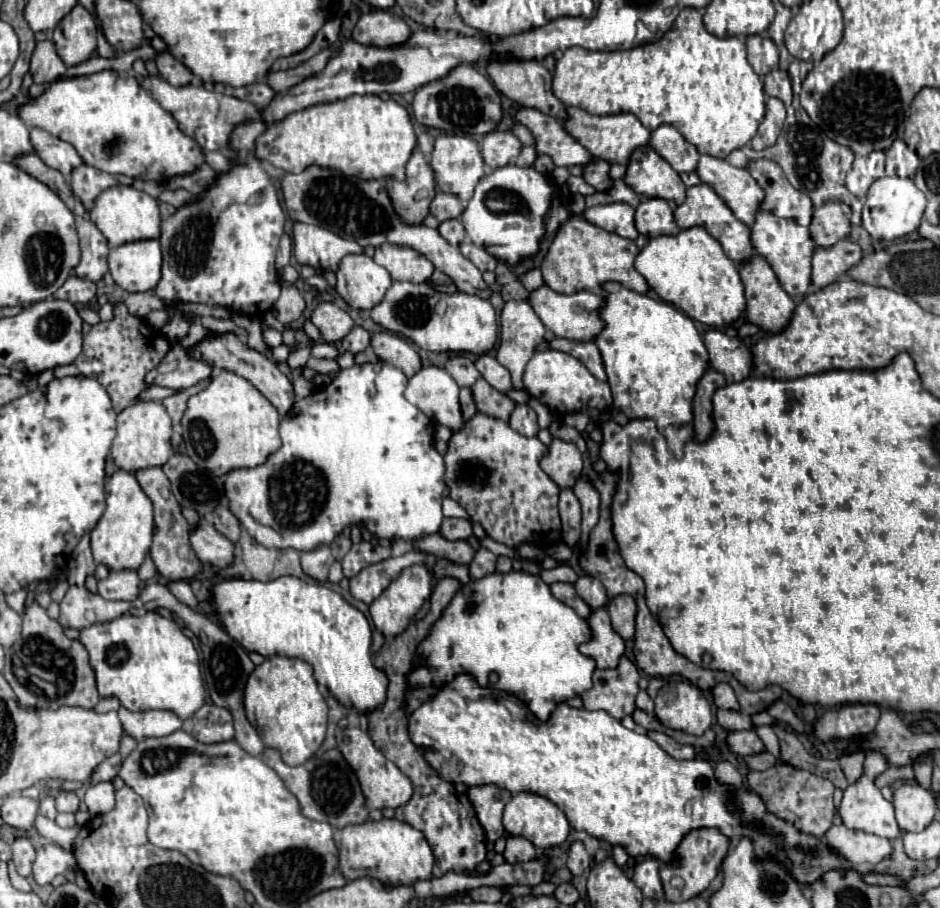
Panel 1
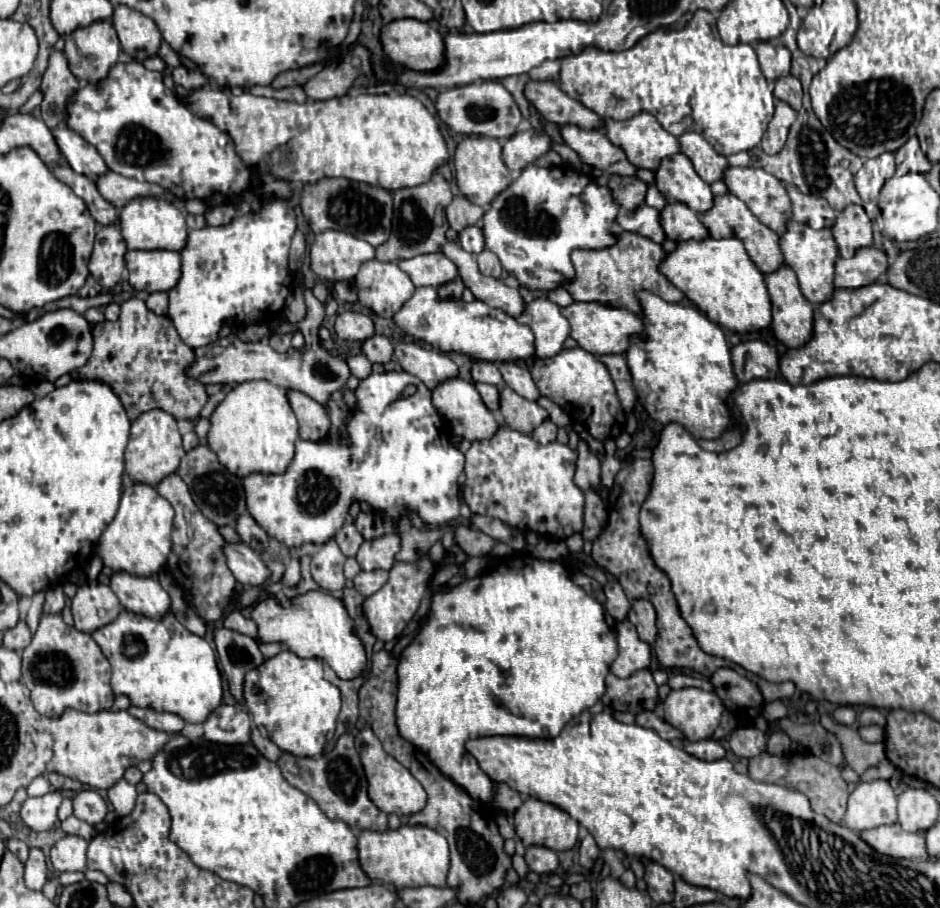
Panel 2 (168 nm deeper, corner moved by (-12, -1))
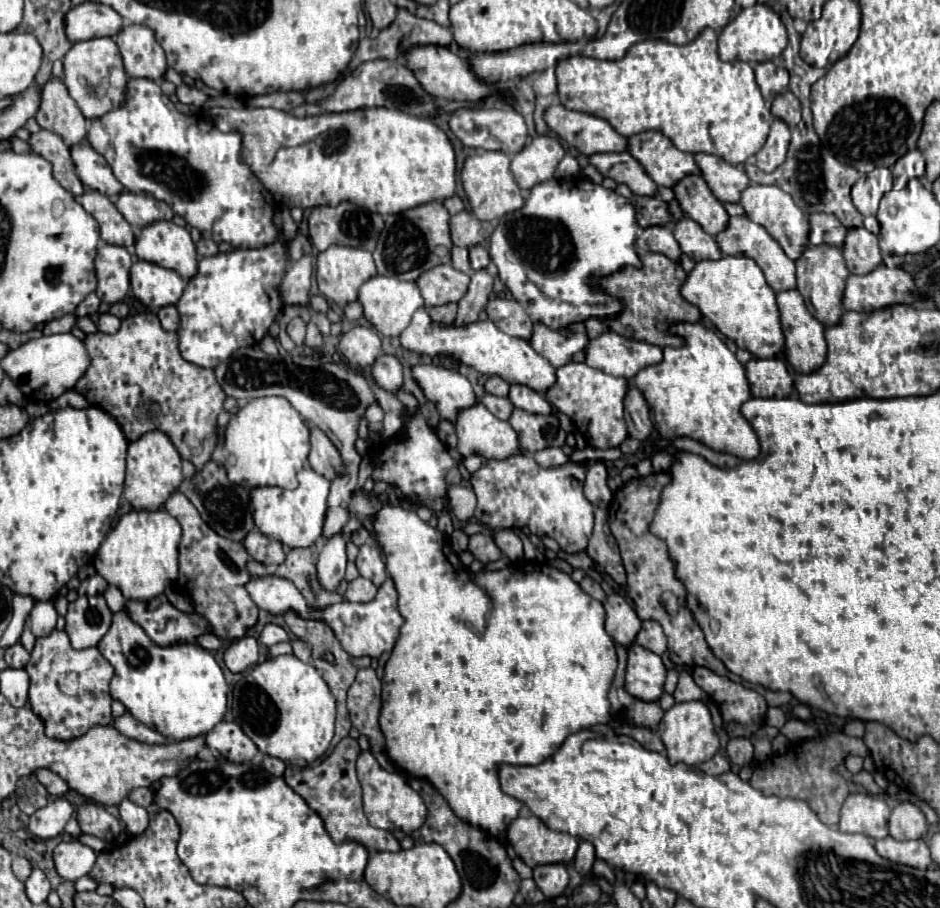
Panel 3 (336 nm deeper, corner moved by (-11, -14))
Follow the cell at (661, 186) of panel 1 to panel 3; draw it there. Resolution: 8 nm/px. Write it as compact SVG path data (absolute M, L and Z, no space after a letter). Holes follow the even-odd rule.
M687 175L673 187L675 199L679 201L681 209L697 221L705 233L717 235L727 225L727 211L723 203L713 197L705 179L701 175Z

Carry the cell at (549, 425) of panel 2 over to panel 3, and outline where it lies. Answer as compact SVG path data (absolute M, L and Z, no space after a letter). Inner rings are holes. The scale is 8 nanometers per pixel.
M545 447L543 451L537 451L533 457L541 467L553 467L553 465L567 463L567 455L559 447Z

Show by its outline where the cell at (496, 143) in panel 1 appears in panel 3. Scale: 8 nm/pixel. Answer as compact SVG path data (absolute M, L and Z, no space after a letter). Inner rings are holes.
M537 135L511 159L511 173L521 189L531 189L553 177L563 155L565 151L555 137Z

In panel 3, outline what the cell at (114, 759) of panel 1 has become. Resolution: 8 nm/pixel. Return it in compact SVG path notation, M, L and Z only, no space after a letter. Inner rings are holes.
M137 787L129 793L129 799L133 803L137 803L139 807L149 807L153 803L153 789L149 787Z

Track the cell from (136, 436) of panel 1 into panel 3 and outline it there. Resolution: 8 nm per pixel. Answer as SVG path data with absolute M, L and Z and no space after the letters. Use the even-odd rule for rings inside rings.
M149 431L147 435L141 435L137 441L129 443L123 497L133 505L133 509L155 511L163 507L167 497L179 487L181 481L181 455L175 451L175 445L167 435L163 435L163 431Z

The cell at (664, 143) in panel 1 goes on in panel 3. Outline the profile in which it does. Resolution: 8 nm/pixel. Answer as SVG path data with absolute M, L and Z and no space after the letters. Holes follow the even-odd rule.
M697 153L695 155L695 163L703 175L703 179L707 181L711 193L721 201L731 201L737 203L741 191L749 185L749 179L745 175L745 171L735 169L733 165L725 163L721 157L717 155L707 155L707 153Z

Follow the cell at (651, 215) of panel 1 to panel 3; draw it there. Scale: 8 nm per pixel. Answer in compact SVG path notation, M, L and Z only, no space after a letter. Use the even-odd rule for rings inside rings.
M683 217L675 223L673 235L681 247L681 251L693 261L703 261L703 259L721 259L721 251L715 243L715 239L705 233L693 219Z

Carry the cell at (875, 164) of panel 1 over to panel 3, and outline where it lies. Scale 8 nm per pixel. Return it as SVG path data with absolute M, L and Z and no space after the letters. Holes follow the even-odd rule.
M877 167L871 173L863 175L851 189L853 205L857 211L867 217L867 215L877 215L877 205L881 197L891 191L891 171L887 167Z

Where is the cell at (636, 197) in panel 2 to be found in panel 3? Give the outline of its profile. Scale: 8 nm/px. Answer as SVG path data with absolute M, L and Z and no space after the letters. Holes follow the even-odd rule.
M617 185L619 195L631 199L631 203L635 203L635 211L637 211L637 223L641 227L651 227L651 225L665 225L671 215L669 215L669 209L667 209L667 203L657 199L657 197L641 197L641 195L635 195L631 193L625 185ZM645 205L645 207L643 207ZM643 213L645 213L645 223L643 223Z

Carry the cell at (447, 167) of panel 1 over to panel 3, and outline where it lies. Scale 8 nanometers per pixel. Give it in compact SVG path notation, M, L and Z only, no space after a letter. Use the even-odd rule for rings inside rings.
M483 151L467 157L461 169L461 181L463 181L463 191L467 195L467 201L473 209L473 215L481 221L499 219L523 205L521 189L517 187L509 171L509 157L501 151Z

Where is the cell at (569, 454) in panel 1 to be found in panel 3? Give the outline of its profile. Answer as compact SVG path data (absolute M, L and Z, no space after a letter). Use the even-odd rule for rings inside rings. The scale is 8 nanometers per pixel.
M593 463L593 465L587 469L583 493L585 493L585 497L587 497L595 507L607 509L613 493L611 493L611 489L607 487L607 469L605 469L603 463Z

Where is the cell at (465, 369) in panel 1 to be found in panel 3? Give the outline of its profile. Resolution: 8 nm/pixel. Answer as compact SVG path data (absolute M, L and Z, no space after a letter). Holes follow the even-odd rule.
M489 377L485 381L485 391L491 393L491 395L497 395L497 397L507 397L509 393L509 383L503 381L501 377Z

